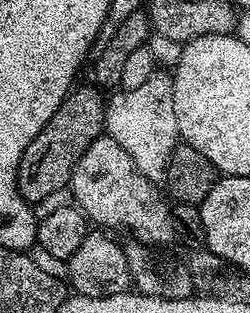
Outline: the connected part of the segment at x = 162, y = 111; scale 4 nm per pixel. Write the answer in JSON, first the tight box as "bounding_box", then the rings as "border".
{"bounding_box":[105,72,180,180],"border":[[[156,72],[151,78],[144,80],[144,84],[140,84],[140,88],[132,88],[131,90],[119,89],[114,93],[118,94],[109,95],[106,104],[105,133],[128,152],[128,156],[135,162],[136,168],[146,178],[151,180],[161,179],[166,173],[166,165],[170,159],[170,153],[180,142],[178,125],[176,124],[176,112],[174,111],[173,77],[169,73]]]}

